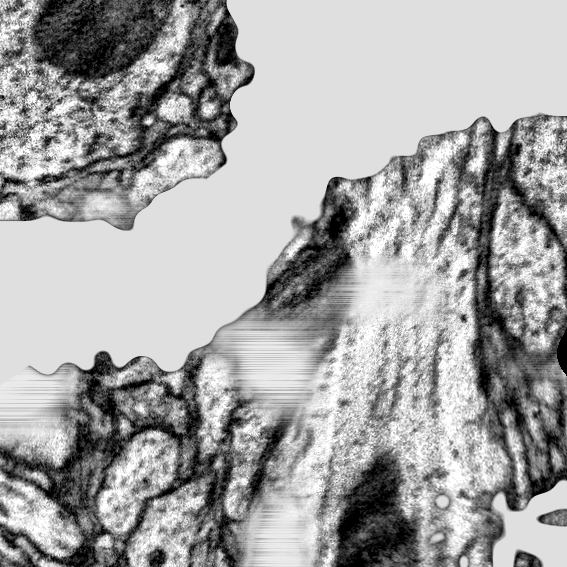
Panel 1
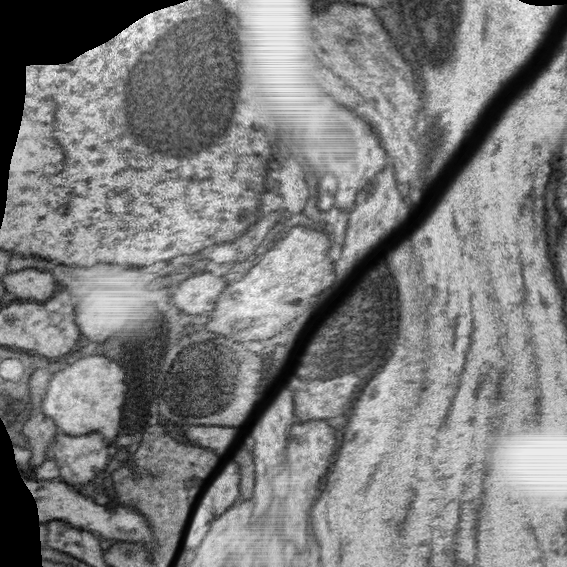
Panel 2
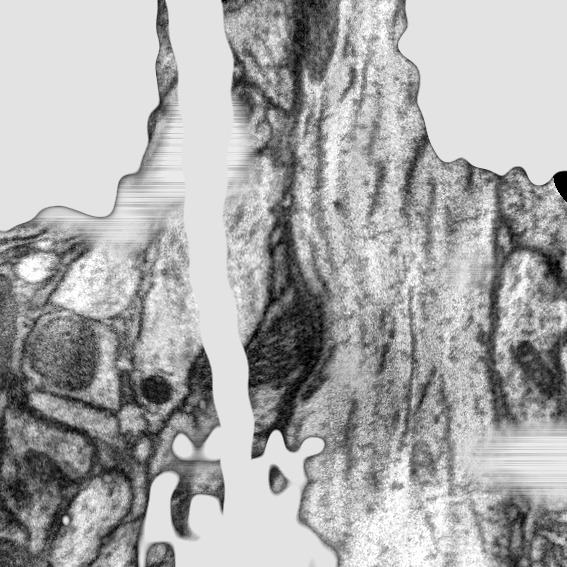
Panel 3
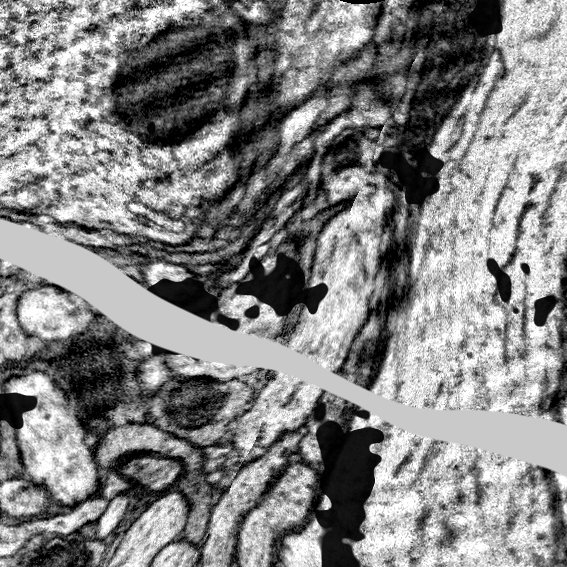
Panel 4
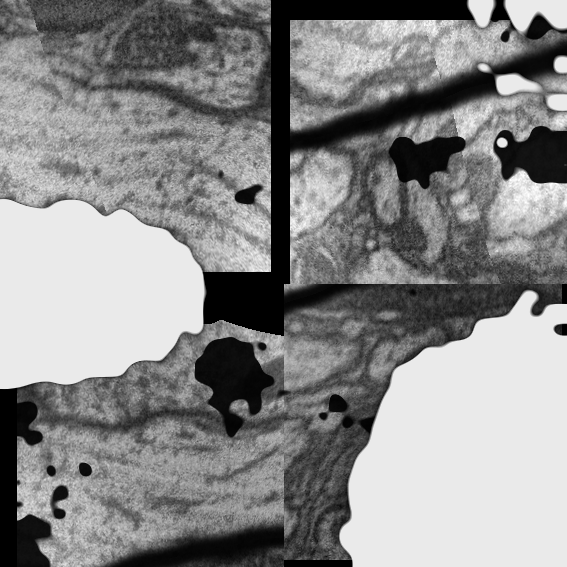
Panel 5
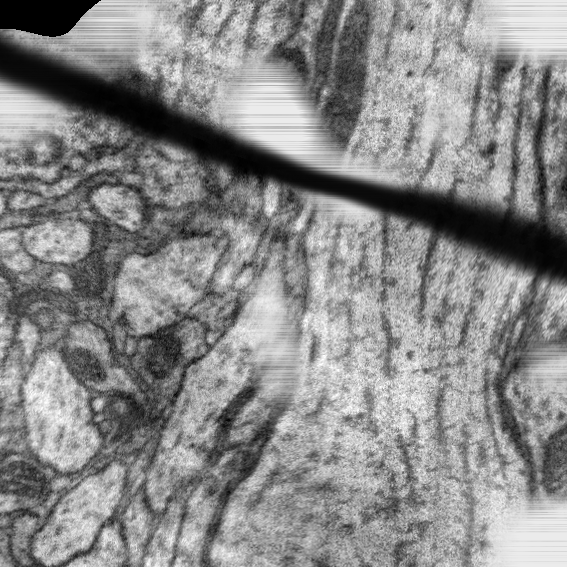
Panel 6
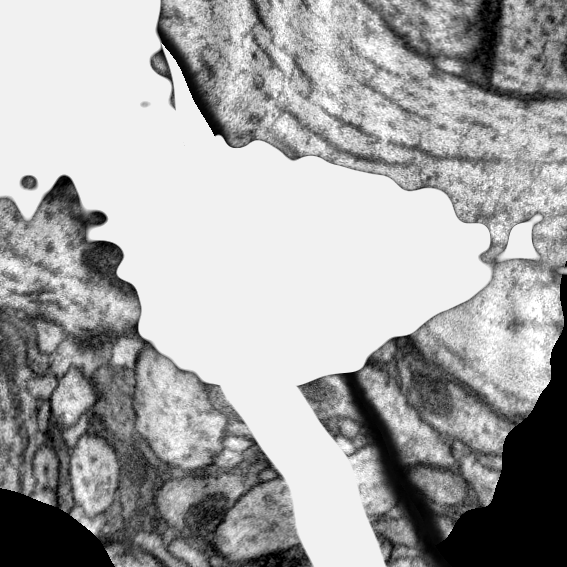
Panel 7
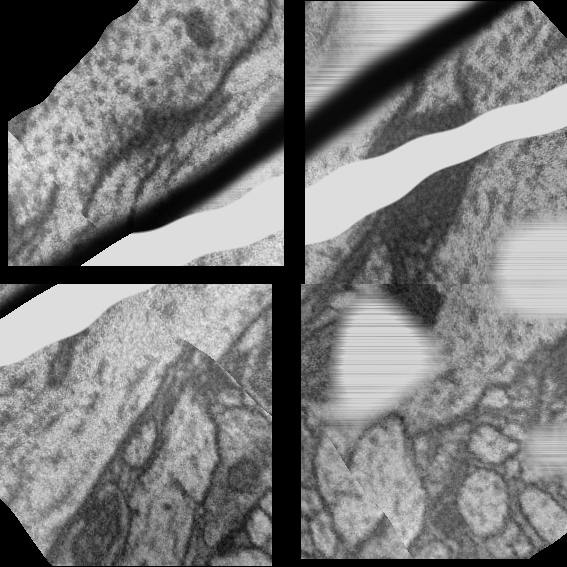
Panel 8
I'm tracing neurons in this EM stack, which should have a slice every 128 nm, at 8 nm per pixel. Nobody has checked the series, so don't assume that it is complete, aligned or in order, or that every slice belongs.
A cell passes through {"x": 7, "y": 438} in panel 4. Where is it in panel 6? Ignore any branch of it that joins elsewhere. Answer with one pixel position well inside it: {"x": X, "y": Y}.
{"x": 7, "y": 383}

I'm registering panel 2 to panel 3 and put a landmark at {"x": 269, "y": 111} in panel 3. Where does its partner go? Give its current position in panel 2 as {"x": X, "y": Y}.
{"x": 379, "y": 160}

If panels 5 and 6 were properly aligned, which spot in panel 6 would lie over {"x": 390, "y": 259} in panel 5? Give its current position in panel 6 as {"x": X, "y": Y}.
{"x": 82, "y": 393}

